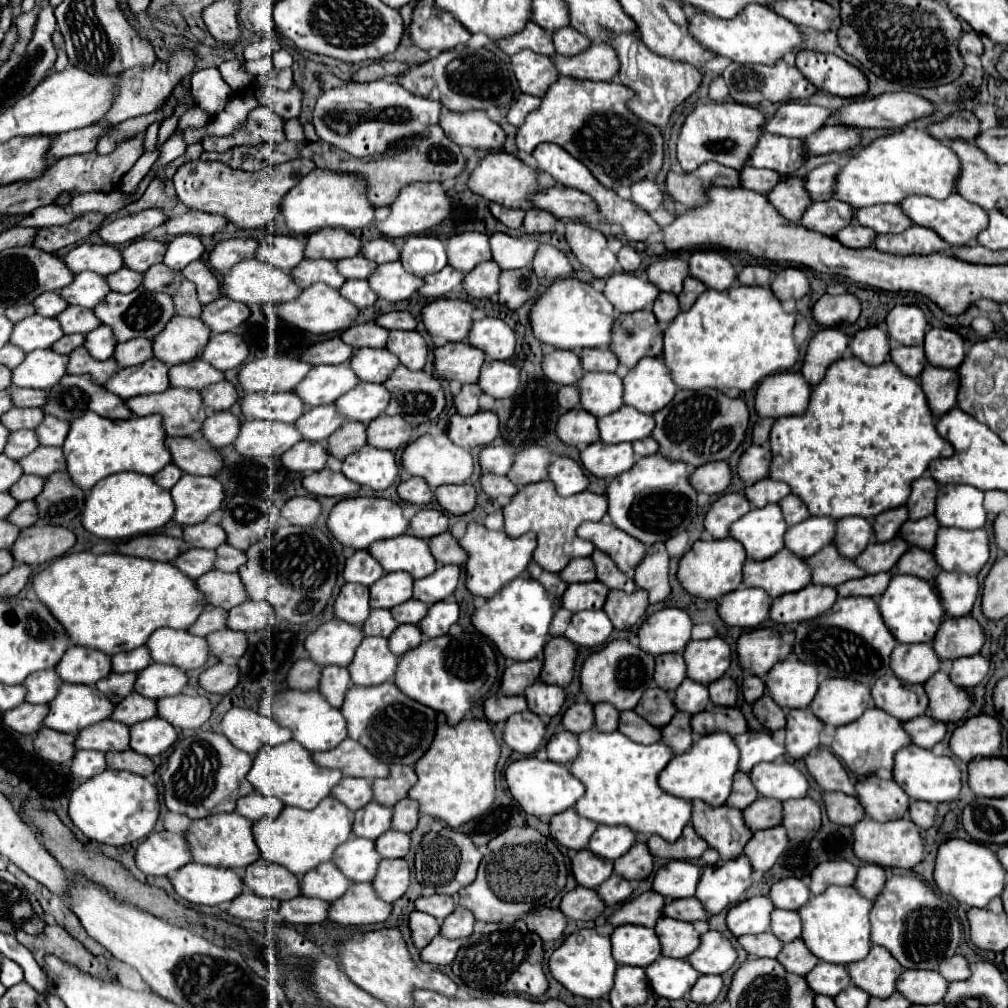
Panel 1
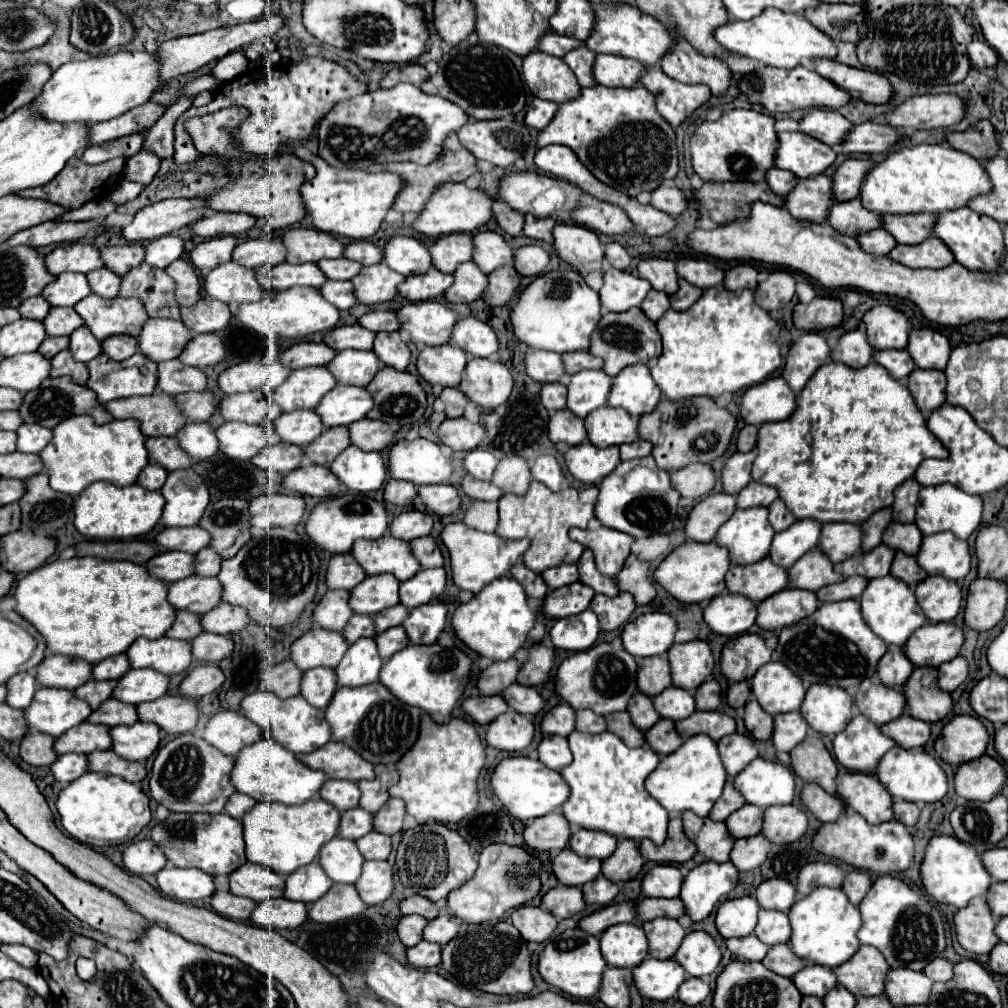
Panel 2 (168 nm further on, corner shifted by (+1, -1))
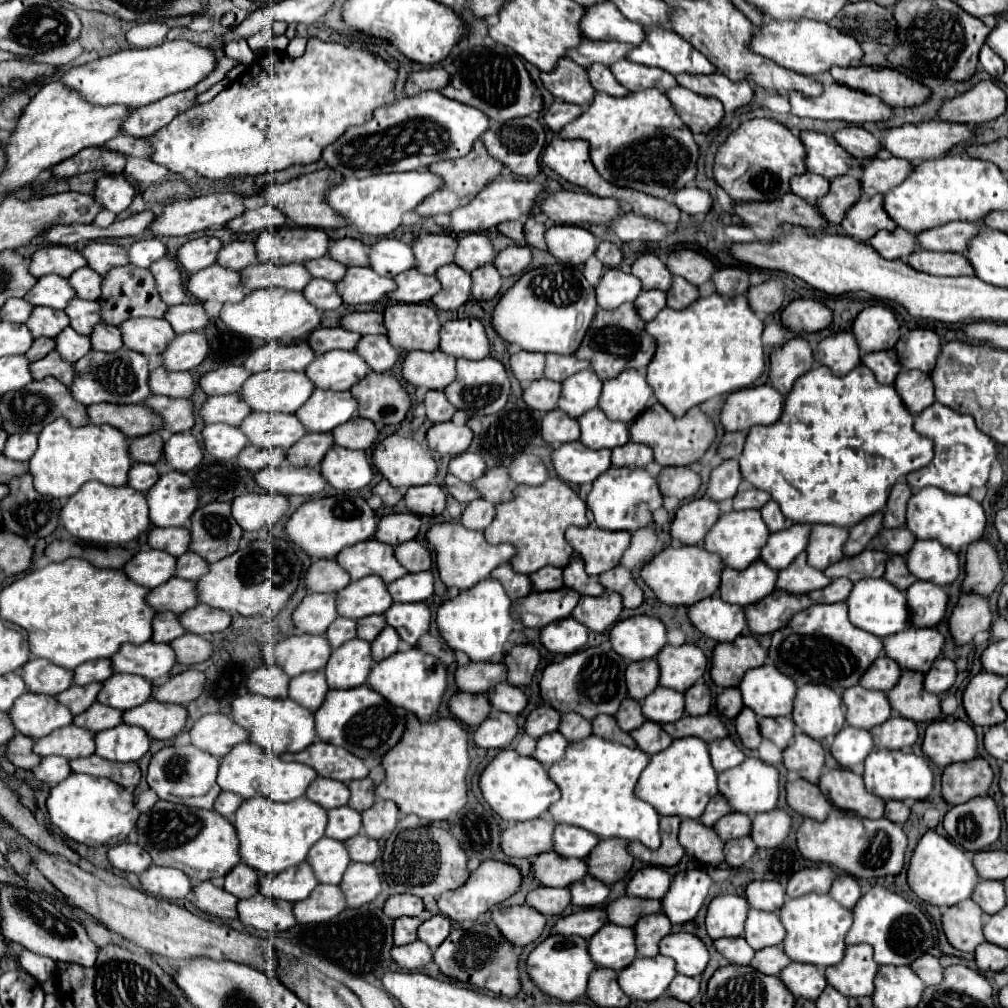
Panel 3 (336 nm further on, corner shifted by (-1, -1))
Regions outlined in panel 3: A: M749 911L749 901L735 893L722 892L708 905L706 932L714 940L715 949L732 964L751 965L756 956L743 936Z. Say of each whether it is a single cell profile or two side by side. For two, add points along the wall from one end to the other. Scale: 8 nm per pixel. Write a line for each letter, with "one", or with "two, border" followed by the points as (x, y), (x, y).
A: two, border (742, 936), (720, 937), (714, 940)

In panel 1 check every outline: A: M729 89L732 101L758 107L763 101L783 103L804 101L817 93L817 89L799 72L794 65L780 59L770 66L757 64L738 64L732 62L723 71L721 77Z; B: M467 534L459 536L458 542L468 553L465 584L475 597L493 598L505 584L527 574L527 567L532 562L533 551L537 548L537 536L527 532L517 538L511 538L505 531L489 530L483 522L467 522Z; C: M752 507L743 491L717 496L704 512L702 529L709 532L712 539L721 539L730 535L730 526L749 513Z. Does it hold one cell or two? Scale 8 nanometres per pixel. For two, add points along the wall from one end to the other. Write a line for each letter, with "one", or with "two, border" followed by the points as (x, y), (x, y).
A: one
B: one
C: one

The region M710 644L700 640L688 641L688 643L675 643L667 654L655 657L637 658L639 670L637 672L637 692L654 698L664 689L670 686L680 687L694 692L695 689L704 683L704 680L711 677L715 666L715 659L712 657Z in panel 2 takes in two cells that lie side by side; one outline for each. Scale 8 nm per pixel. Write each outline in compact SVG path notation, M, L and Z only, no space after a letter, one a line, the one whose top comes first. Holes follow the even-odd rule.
M700 638L671 645L667 659L671 662L672 686L694 692L711 677L715 666L712 655L710 644Z
M667 654L637 658L637 664L637 692L654 698L672 686L671 662L668 662Z

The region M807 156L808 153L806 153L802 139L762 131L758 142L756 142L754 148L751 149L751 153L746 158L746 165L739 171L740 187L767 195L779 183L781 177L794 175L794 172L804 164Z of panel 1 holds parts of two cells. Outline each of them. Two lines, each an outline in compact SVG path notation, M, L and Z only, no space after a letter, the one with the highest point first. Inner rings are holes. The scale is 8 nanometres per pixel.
M762 131L758 142L746 158L746 165L778 172L781 177L794 175L808 156L802 139Z
M744 165L740 176L740 187L746 188L746 190L754 190L754 192L760 192L767 195L771 189L773 189L780 181L781 176L778 172L768 169L757 169Z

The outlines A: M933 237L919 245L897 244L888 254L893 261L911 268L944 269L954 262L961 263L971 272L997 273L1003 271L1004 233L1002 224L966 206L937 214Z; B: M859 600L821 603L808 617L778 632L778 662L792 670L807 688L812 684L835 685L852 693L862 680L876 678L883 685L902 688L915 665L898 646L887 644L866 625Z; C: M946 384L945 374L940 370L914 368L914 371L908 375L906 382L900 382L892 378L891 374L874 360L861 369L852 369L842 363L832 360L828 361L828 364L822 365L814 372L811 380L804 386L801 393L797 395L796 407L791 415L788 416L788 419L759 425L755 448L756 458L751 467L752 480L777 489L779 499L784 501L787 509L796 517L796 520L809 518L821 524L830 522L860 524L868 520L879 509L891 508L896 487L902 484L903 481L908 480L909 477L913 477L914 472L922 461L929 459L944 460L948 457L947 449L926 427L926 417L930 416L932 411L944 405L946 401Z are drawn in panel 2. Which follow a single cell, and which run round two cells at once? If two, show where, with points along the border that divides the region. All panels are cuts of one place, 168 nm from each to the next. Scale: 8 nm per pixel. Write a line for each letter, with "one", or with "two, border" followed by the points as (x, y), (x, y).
A: two, border (934, 235), (947, 246), (955, 261)
B: two, border (888, 647), (876, 666), (874, 673), (876, 677)
C: two, border (905, 382), (915, 405), (925, 417)

